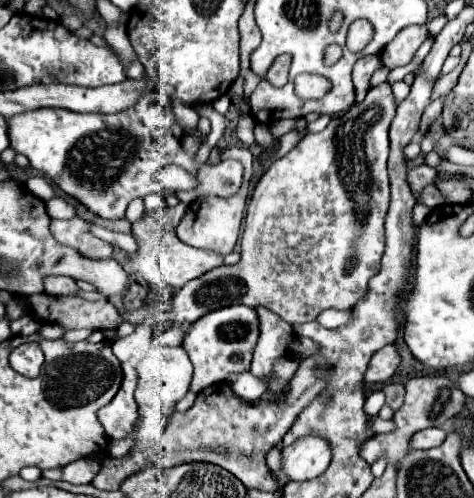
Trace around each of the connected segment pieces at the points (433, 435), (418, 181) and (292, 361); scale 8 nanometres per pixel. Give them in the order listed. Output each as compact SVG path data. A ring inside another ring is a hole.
M426 428L412 436L410 448L412 450L430 450L430 448L440 446L444 440L446 440L446 432L442 428Z
M420 164L420 166L416 166L416 168L412 168L410 172L408 172L408 182L410 182L410 188L412 188L412 192L418 196L428 184L434 184L434 180L436 180L436 170L432 168L432 166L428 166L428 164Z
M282 358L274 366L274 376L278 376L278 378L292 378L296 368L298 368L298 360L296 358Z

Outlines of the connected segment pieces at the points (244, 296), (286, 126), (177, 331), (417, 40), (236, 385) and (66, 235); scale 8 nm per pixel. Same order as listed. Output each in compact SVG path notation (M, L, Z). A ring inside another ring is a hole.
M388 82L374 86L366 94L364 102L354 104L342 116L332 118L326 130L318 134L306 134L294 150L290 150L284 158L278 158L266 170L264 178L260 178L248 204L240 262L234 266L214 268L190 280L172 298L172 312L158 312L156 320L160 324L194 324L208 312L234 304L246 304L252 308L264 306L290 324L312 322L322 310L328 308L352 310L352 306L364 298L368 280L378 274L384 252L384 218L390 202L386 172L386 160L390 152L388 128L396 114L396 106L398 104ZM356 208L362 208L366 214L358 218Z
M276 120L272 126L270 126L270 132L274 136L274 140L278 140L280 136L284 136L286 132L294 130L296 128L296 120Z
M172 326L172 328L164 330L158 338L166 346L182 346L184 336L186 336L186 326Z
M414 24L414 26L402 28L398 36L380 52L384 66L396 68L396 66L408 64L426 38L428 38L426 24Z
M250 372L230 374L226 378L226 382L230 382L230 388L238 394L238 398L242 398L244 402L250 402L250 404L254 404L254 400L260 400L266 390L264 382L254 378Z
M52 218L50 230L52 230L56 242L76 248L86 258L106 260L106 258L112 258L112 254L114 254L112 244L92 236L88 232L88 222L82 218L70 218L70 220L54 220Z

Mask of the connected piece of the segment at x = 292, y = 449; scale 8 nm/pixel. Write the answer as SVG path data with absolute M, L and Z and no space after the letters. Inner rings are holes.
M304 436L282 450L282 468L290 480L302 482L320 476L328 468L330 458L330 442L316 436Z

